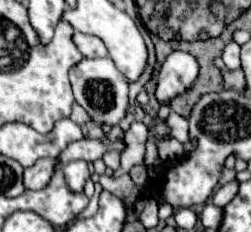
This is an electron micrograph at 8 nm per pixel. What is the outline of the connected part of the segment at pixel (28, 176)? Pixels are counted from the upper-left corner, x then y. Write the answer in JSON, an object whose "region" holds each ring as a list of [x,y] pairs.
{"region":[[[42,158],[42,160],[38,160],[34,166],[24,170],[24,186],[28,190],[44,188],[50,182],[56,168],[58,168],[58,158]]]}

